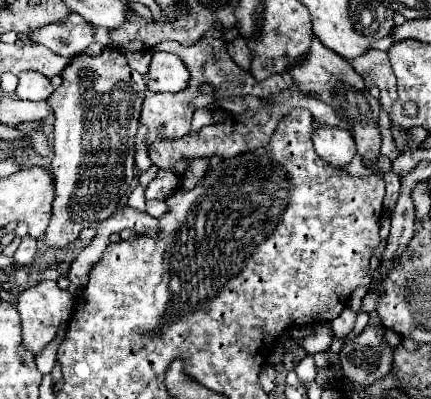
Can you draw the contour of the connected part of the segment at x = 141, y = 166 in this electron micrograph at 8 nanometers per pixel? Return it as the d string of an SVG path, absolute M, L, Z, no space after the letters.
M140 125L135 138L135 163L137 170L140 172L147 170L147 168L150 168L152 165L152 162L148 156L147 149L145 147L146 133L147 127L145 125Z

